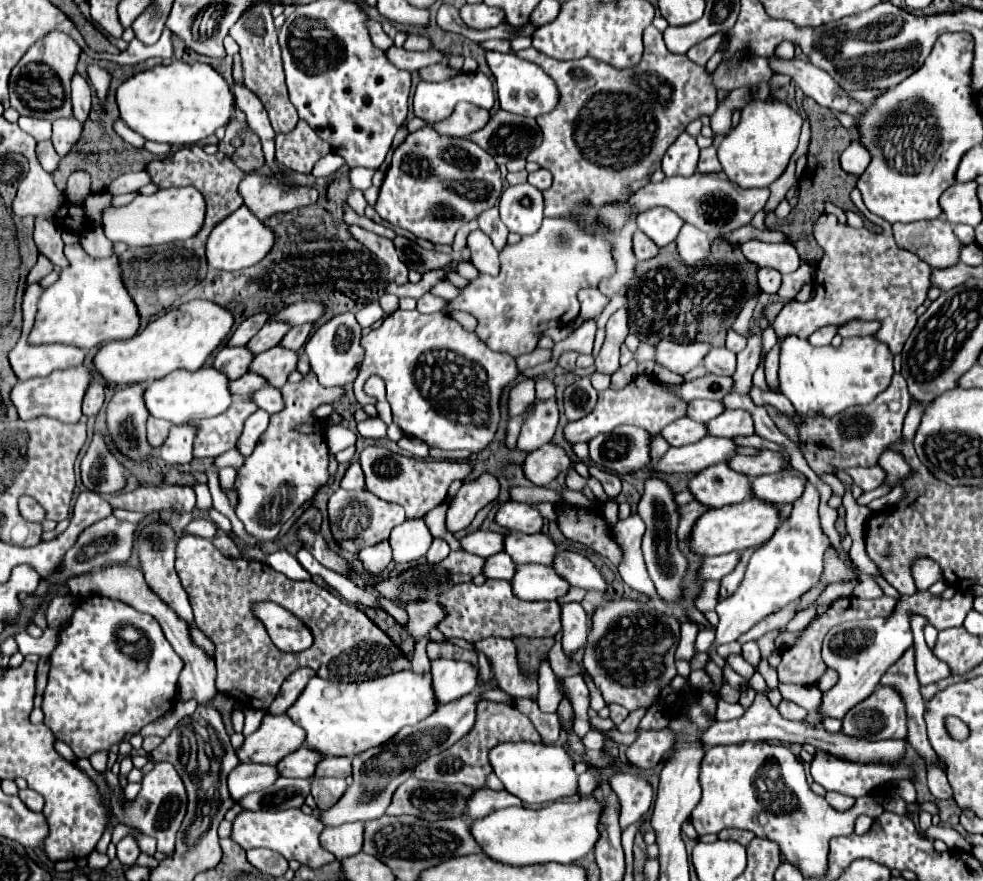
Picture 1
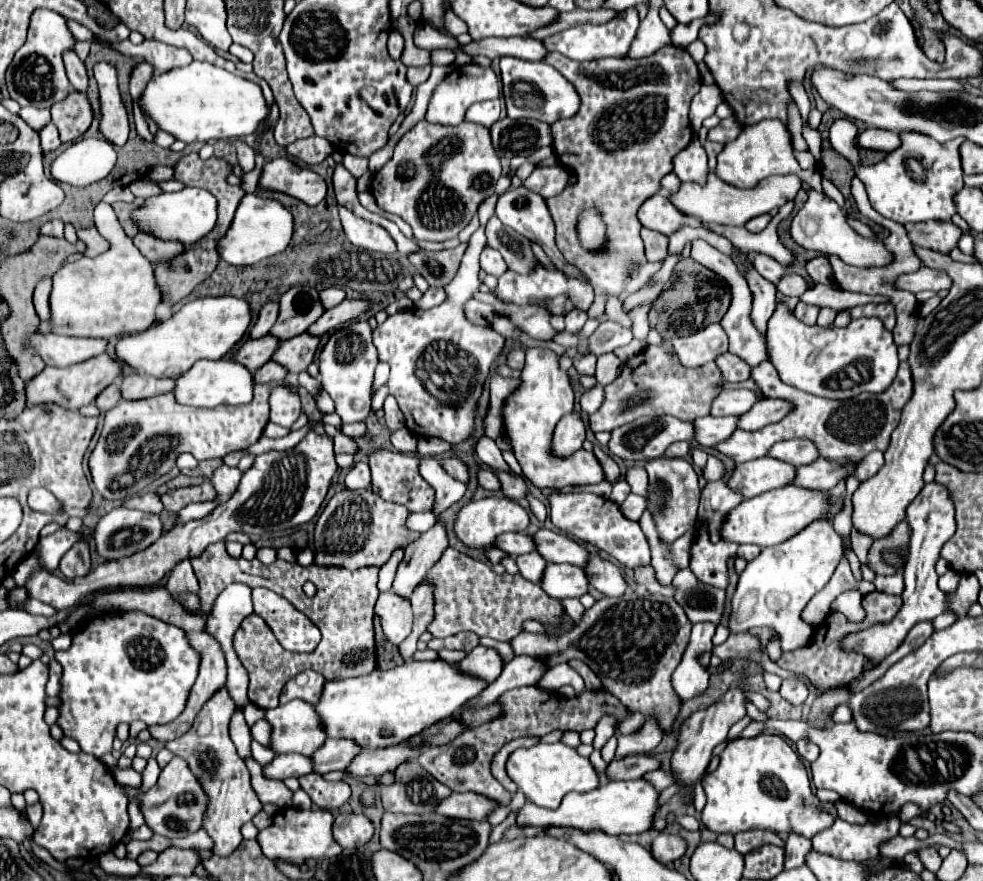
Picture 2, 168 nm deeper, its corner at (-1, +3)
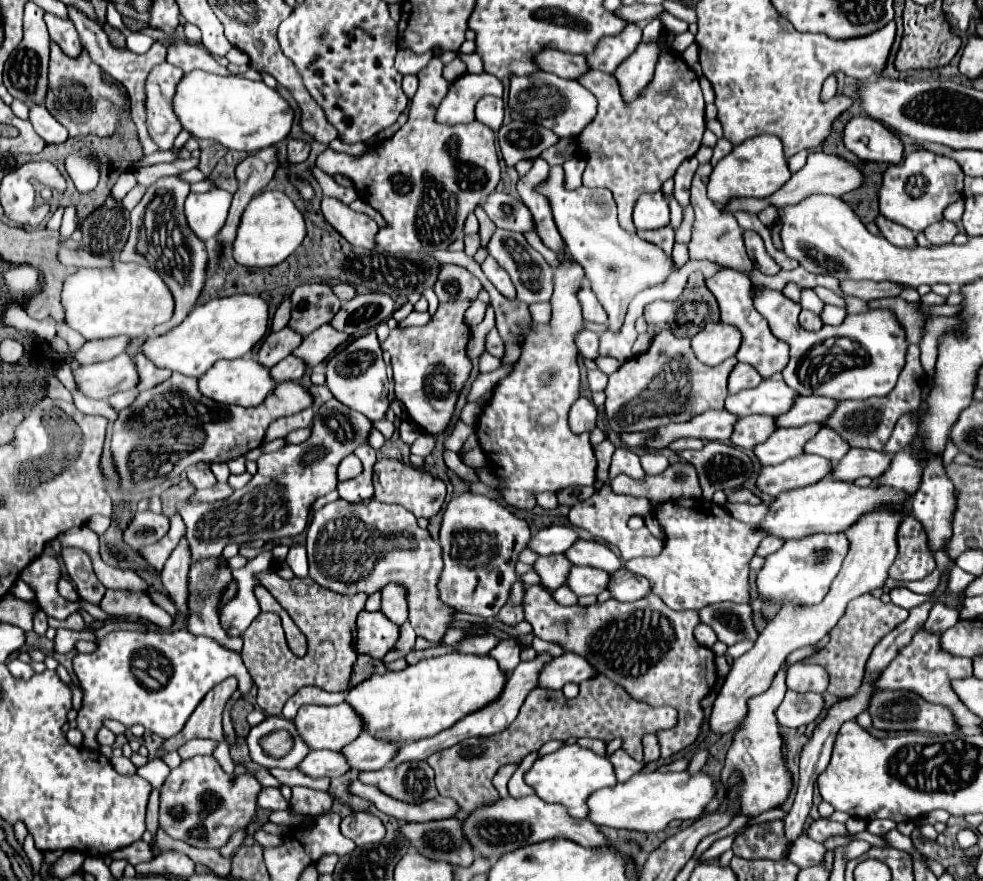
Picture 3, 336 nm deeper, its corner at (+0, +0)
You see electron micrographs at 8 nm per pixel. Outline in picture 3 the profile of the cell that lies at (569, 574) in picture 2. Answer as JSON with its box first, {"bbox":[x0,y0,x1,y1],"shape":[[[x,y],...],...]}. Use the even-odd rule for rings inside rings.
{"bbox":[567,566,609,596],"shape":[[[575,566],[567,578],[567,586],[577,594],[577,596],[587,596],[587,594],[601,594],[607,590],[609,584],[609,574],[599,568],[587,568],[587,566]]]}

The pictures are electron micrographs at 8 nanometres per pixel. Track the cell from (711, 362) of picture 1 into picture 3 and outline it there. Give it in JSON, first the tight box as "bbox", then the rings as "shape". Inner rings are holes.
{"bbox":[729,362,763,394],"shape":[[[739,362],[739,364],[735,366],[735,370],[731,372],[731,376],[729,376],[729,392],[731,392],[731,394],[737,394],[737,392],[741,392],[741,390],[755,388],[755,386],[759,386],[761,380],[763,380],[763,378],[759,376],[759,372],[757,372],[753,366]]]}

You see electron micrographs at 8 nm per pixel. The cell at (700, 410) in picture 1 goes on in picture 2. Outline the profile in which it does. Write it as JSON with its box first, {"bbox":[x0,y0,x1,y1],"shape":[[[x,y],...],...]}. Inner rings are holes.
{"bbox":[710,389,758,417],"shape":[[[748,389],[722,391],[722,393],[712,401],[712,411],[710,411],[710,415],[714,415],[714,417],[742,415],[742,413],[746,413],[756,401],[758,401],[756,393],[754,393],[754,391],[748,391]]]}

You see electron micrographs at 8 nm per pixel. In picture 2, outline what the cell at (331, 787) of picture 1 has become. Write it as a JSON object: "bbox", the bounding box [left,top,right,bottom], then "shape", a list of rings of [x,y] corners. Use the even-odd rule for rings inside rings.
{"bbox":[300,775,350,809],"shape":[[[302,775],[300,787],[310,795],[312,803],[320,809],[338,809],[350,797],[350,785],[346,781],[326,781],[322,775]]]}

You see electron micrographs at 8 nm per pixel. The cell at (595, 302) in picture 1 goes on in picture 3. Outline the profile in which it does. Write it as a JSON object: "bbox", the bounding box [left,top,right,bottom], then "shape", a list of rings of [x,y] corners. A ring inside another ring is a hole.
{"bbox":[481,192,533,232],"shape":[[[493,192],[487,196],[485,202],[481,202],[481,208],[487,212],[487,216],[493,220],[497,228],[513,232],[533,230],[533,218],[527,206],[509,194]]]}

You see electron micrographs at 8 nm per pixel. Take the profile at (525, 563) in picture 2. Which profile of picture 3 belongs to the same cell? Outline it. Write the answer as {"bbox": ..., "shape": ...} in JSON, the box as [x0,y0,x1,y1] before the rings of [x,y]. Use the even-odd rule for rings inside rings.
{"bbox":[533,554,573,592],"shape":[[[565,554],[541,556],[533,566],[535,566],[535,572],[541,576],[543,586],[547,586],[551,592],[567,582],[567,574],[573,568],[573,564]]]}

